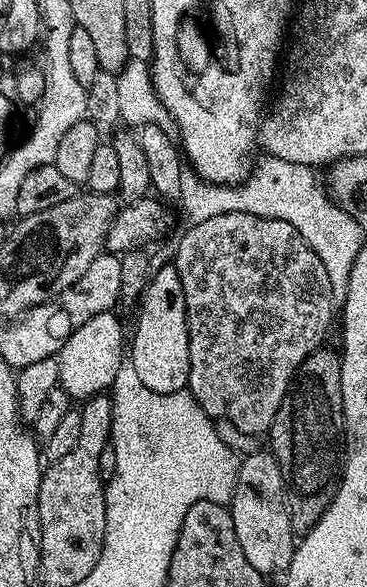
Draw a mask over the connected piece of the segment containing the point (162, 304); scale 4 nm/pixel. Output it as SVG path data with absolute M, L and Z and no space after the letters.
M167 262L164 268L156 267L152 271L151 281L142 294L138 308L139 321L135 324L135 337L129 340L129 362L133 370L137 370L137 378L141 378L149 390L157 390L157 394L184 391L191 369L187 307L185 290L181 290L181 278L174 263Z

